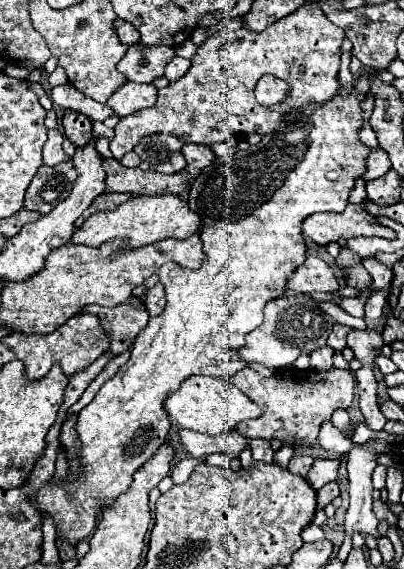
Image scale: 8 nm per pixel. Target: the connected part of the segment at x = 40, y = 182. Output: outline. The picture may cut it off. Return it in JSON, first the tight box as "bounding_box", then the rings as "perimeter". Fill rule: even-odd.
{"bounding_box":[24,161,76,215],"perimeter":[[[72,161],[60,163],[56,167],[42,165],[26,191],[24,207],[46,215],[70,195],[74,179],[76,179],[76,169]]]}

